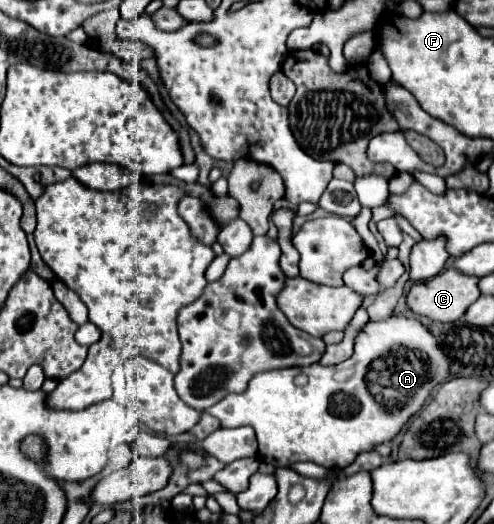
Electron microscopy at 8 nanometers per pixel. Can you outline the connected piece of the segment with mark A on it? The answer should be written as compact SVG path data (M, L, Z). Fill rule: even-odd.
M389 316L379 322L367 322L355 336L355 352L349 360L337 366L311 364L305 368L269 370L257 374L243 394L229 394L225 400L207 412L221 420L223 428L237 428L243 424L253 426L259 440L259 460L273 466L289 466L293 462L311 460L319 466L347 468L357 454L373 450L379 444L391 442L409 418L421 410L429 394L449 378L449 360L441 350L439 338L433 336L415 318ZM303 374L303 384L295 382Z

